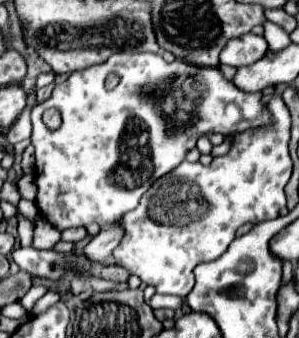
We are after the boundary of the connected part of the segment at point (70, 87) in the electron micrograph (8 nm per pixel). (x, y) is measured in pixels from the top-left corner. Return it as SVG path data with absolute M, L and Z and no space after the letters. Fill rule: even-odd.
M112 54L112 58L108 58L104 64L98 64L98 66L90 66L90 68L84 68L84 70L76 70L72 72L62 84L56 84L52 96L40 104L40 106L34 106L32 110L32 146L36 148L36 184L38 184L38 196L36 196L36 204L40 208L40 214L52 224L56 226L58 230L66 230L66 228L72 228L72 226L88 226L92 222L96 222L98 226L110 226L112 222L116 222L124 212L130 212L138 206L138 200L140 196L164 174L168 174L170 170L174 170L184 158L186 158L186 152L192 150L196 146L196 140L204 134L212 134L212 132L220 132L224 136L228 134L236 134L236 132L244 132L244 130L252 130L252 128L264 128L272 124L272 114L268 110L266 104L262 104L262 92L254 92L254 94L248 94L248 92L242 92L238 90L230 80L226 80L216 68L196 68L196 66L190 66L182 60L174 60L172 64L164 62L160 54ZM108 72L116 72L120 76L120 84L112 90L106 90L104 88L104 80L108 76ZM144 78L164 78L162 82L158 84L152 84L152 88L144 88ZM48 108L56 108L60 114L62 114L62 126L58 130L48 130L42 122L42 112L48 110Z

